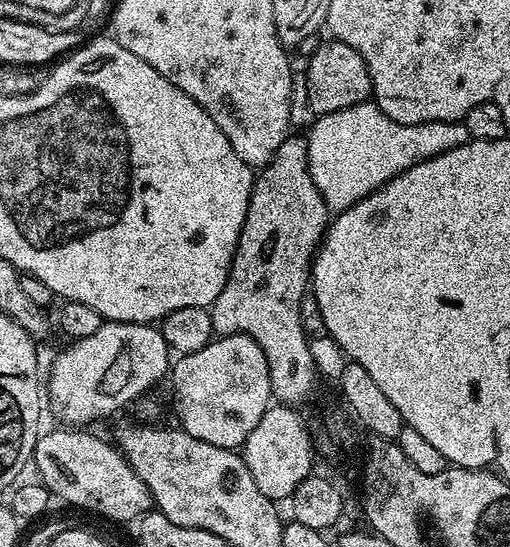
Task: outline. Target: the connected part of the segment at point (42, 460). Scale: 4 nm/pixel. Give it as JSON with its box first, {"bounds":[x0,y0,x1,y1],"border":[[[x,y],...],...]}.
{"bounds":[34,429,154,524],"border":[[[60,429],[64,431],[45,430],[40,438],[36,440],[36,454],[34,456],[34,468],[38,474],[39,482],[43,483],[57,500],[65,499],[68,503],[73,503],[76,507],[81,507],[84,511],[93,511],[96,515],[101,515],[104,519],[113,519],[116,523],[131,524],[133,519],[140,515],[145,515],[147,511],[153,510],[154,504],[150,489],[134,473],[134,469],[128,464],[124,457],[124,452],[119,447],[108,443],[104,439],[99,439],[96,435],[91,435],[88,429]]]}

